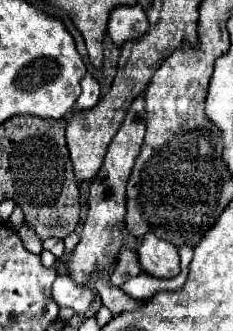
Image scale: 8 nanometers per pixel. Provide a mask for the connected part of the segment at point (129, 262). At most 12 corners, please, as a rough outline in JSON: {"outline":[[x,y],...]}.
{"outline":[[122,248],[110,274],[114,286],[142,274],[136,252]]}

